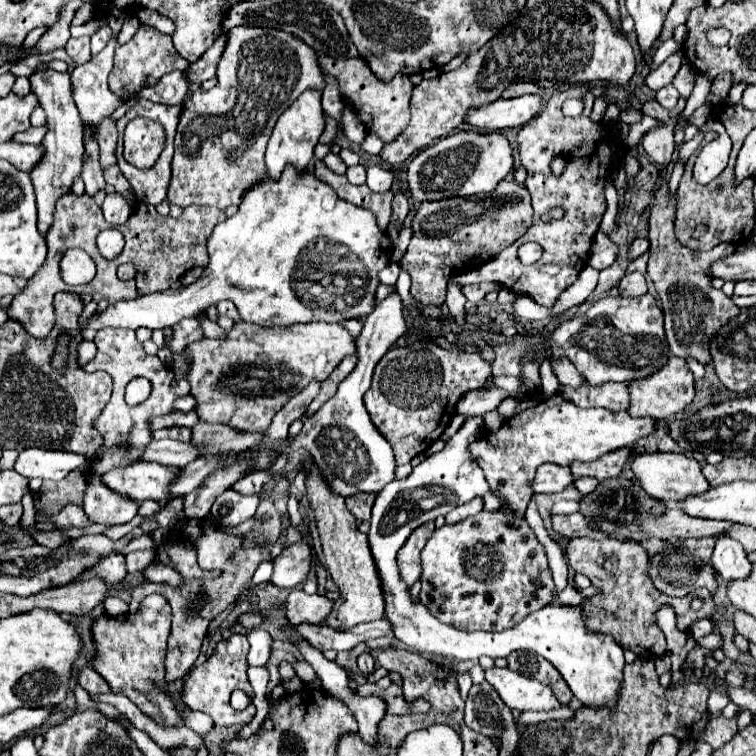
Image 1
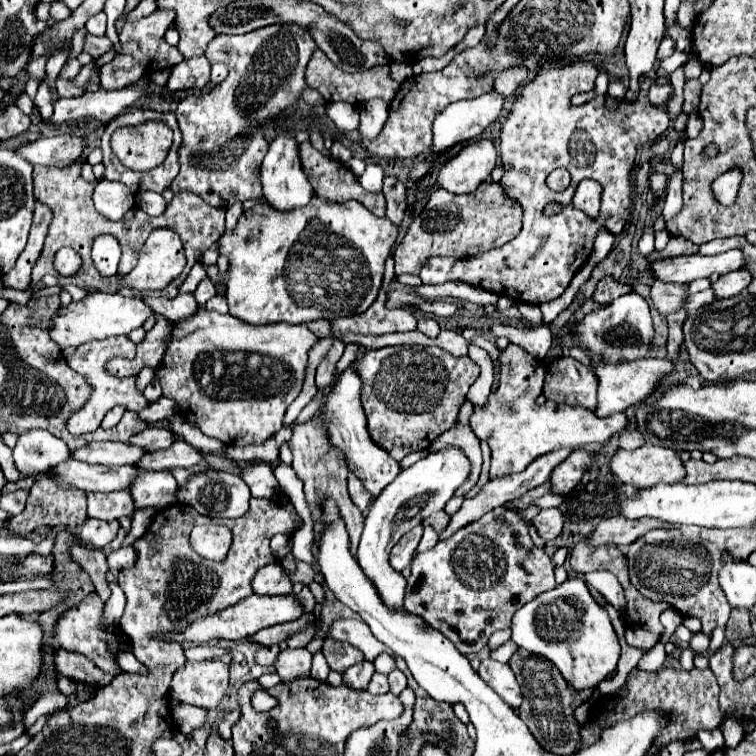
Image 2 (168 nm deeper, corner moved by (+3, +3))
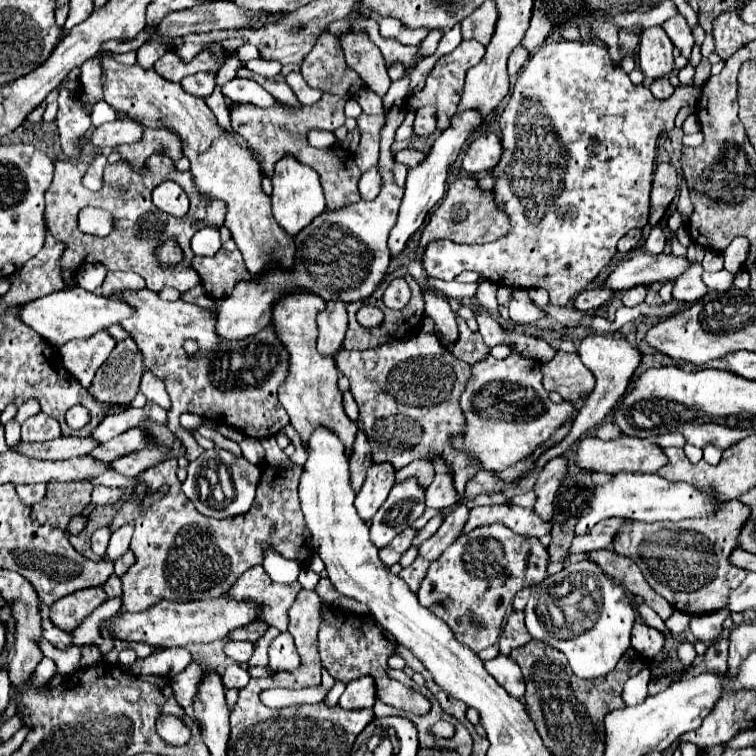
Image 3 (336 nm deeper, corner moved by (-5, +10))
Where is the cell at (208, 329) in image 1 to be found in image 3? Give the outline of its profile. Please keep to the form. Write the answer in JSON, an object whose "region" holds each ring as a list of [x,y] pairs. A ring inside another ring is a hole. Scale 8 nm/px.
{"region":[[[108,272],[104,284],[100,286],[100,294],[112,296],[118,292],[128,292],[128,290],[142,290],[146,288],[146,282],[140,274],[136,272]]]}

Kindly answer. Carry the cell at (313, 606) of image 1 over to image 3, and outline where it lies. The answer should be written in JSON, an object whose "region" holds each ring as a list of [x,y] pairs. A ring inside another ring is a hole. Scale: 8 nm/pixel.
{"region":[[[220,596],[214,600],[196,600],[196,602],[158,602],[150,610],[130,614],[124,612],[120,618],[114,618],[114,634],[122,640],[146,642],[150,646],[188,646],[192,642],[212,642],[218,638],[226,638],[232,630],[240,626],[248,626],[258,620],[256,604],[252,602],[236,602],[236,598]]]}

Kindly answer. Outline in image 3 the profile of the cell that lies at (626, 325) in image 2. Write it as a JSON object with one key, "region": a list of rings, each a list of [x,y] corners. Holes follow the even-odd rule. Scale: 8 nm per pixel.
{"region":[[[636,286],[636,288],[624,292],[622,302],[624,302],[624,306],[638,306],[638,304],[644,302],[644,298],[646,298],[646,288],[644,286]]]}

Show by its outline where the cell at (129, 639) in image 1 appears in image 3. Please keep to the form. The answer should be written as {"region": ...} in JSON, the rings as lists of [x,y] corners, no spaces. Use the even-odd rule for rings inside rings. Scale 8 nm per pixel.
{"region":[[[100,586],[84,588],[80,592],[72,592],[50,608],[50,620],[64,632],[74,632],[86,616],[90,616],[100,604],[108,600],[108,594]]]}

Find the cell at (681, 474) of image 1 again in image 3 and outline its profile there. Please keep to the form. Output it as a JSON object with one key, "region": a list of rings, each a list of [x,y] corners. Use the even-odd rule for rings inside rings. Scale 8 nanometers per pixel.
{"region":[[[622,436],[610,442],[604,442],[600,438],[582,438],[578,444],[578,456],[576,462],[580,468],[586,470],[596,470],[596,472],[608,472],[608,474],[618,474],[618,472],[658,472],[668,464],[668,458],[664,450],[648,440],[640,440],[634,436]]]}

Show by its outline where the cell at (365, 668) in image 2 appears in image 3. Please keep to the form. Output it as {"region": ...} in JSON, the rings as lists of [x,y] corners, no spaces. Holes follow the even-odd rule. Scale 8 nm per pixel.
{"region":[[[364,676],[358,678],[356,682],[348,682],[344,694],[340,696],[340,706],[342,708],[372,708],[376,700],[376,682],[372,678]]]}

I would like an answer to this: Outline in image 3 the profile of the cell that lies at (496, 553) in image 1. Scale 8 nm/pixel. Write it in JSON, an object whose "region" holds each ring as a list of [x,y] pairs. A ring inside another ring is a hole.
{"region":[[[494,522],[488,526],[478,526],[476,530],[458,536],[454,544],[450,544],[448,550],[444,550],[442,556],[430,564],[416,596],[422,606],[430,608],[436,616],[440,616],[454,630],[454,634],[458,636],[462,644],[472,646],[474,652],[480,652],[498,642],[504,616],[514,596],[522,588],[538,586],[548,576],[548,564],[550,564],[548,548],[542,546],[538,538],[524,538],[508,530],[504,522]]]}

